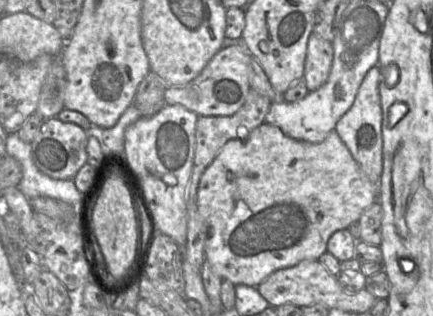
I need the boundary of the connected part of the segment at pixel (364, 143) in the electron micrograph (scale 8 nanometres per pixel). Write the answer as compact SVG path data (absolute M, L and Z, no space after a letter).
M373 66L366 73L349 110L338 120L335 131L350 151L367 178L378 184L382 173L382 109L380 103L379 84L380 68Z

